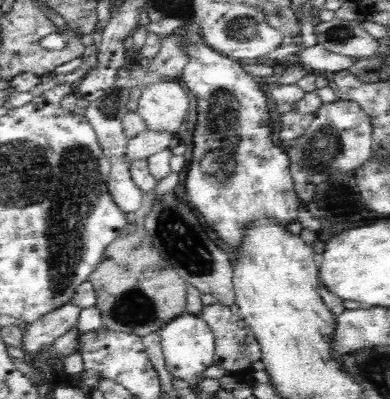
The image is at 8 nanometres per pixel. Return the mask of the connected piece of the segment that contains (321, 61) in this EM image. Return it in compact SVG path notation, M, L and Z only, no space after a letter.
M321 46L301 48L295 54L298 54L297 63L305 64L310 71L313 69L325 71L329 76L341 70L347 71L355 62L349 56L328 51Z

